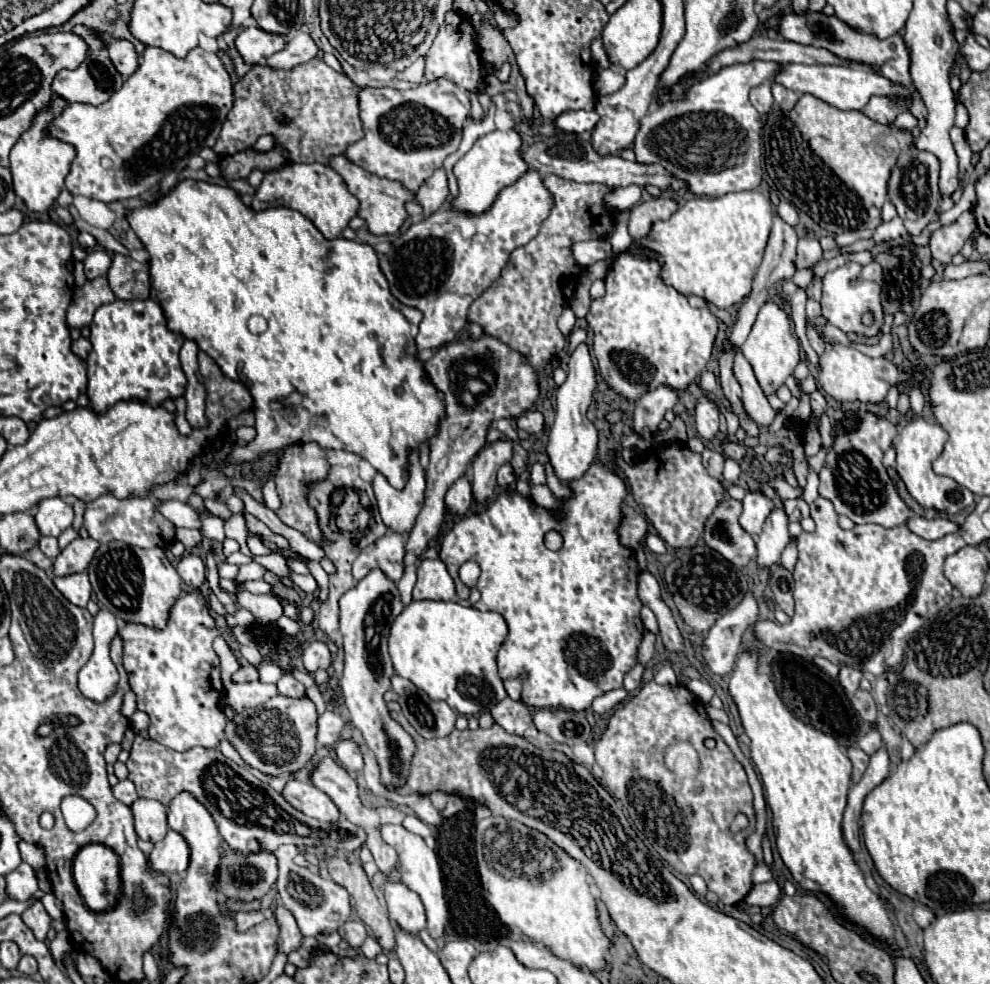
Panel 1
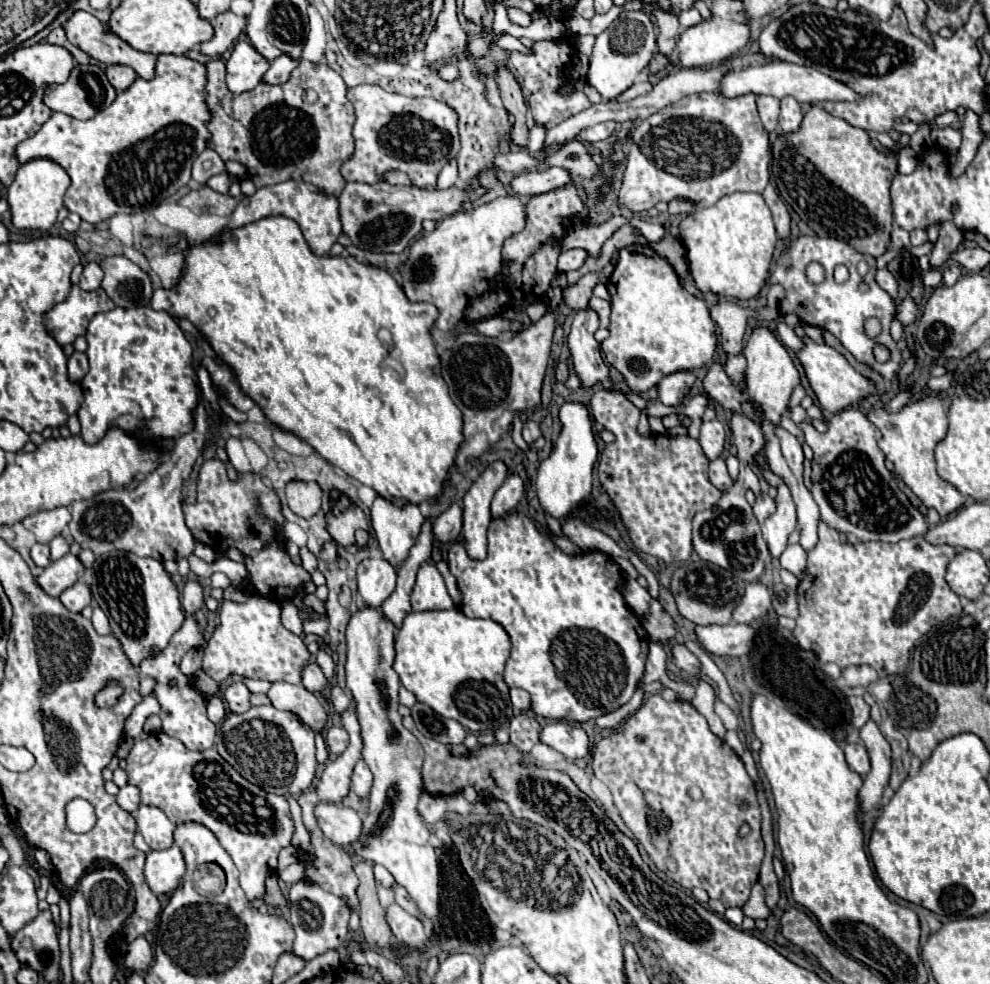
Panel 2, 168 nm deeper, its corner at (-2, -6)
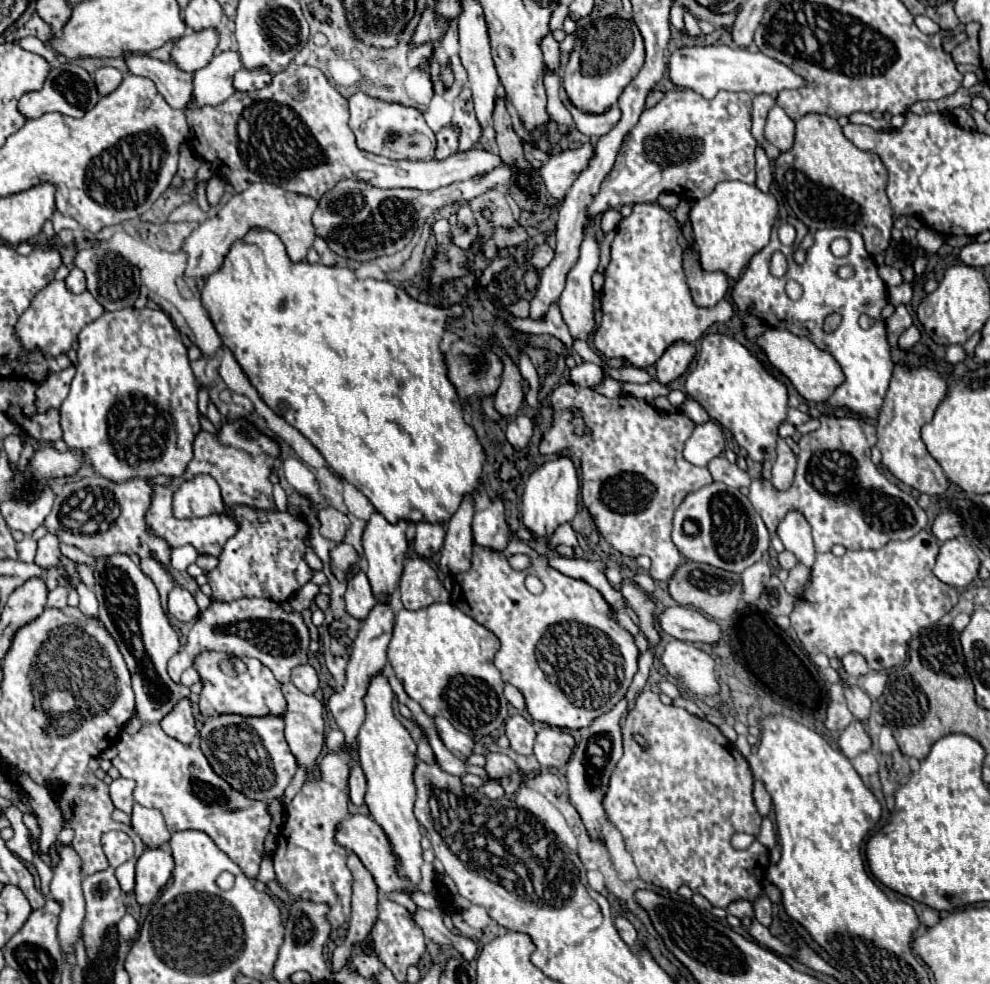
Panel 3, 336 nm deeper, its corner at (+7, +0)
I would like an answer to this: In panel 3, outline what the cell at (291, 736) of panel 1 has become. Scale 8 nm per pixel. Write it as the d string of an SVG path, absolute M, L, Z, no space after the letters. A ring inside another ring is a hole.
M219 714L205 720L201 728L201 750L207 754L213 770L225 778L235 790L249 798L273 800L281 798L291 778L297 772L297 758L291 754L285 740L283 716L239 716Z

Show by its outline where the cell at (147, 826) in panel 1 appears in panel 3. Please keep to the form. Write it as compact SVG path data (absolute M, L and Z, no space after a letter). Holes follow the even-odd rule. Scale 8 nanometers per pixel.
M135 804L133 806L133 814L131 814L133 822L133 830L135 834L149 846L149 848L155 848L155 846L161 846L165 844L171 834L165 826L165 820L163 820L163 814L155 808L145 808L141 804Z

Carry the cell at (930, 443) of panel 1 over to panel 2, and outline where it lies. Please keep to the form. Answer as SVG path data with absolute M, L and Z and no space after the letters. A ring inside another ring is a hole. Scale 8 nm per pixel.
M924 394L922 398L908 402L898 412L888 412L884 406L880 406L870 410L866 416L882 432L882 440L878 442L878 446L886 454L886 460L894 464L896 474L924 502L924 506L936 508L942 518L964 506L966 498L952 484L938 476L934 464L934 448L946 436L948 430L946 408L938 394Z

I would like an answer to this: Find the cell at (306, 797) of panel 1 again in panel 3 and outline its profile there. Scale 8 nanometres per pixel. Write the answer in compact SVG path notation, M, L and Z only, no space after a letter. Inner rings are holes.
M349 814L339 826L337 826L337 832L335 832L335 842L339 846L343 846L345 850L349 852L355 852L363 866L373 874L375 878L375 884L379 886L379 892L385 894L385 892L393 892L393 890L411 890L415 888L411 882L399 878L395 874L395 856L391 854L391 846L387 846L387 836L383 834L381 826L377 822L373 822L369 816L361 816L361 814Z

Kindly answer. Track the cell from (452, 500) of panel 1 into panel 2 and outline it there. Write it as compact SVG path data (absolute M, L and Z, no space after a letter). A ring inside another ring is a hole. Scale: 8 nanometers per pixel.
M452 504L444 514L432 522L434 538L442 544L452 544L460 538L462 532L462 510L458 504Z

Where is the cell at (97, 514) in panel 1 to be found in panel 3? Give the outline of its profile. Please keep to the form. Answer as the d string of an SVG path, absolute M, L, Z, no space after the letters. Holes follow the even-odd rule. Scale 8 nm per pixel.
M101 476L69 480L57 494L53 512L47 516L45 526L61 542L71 544L95 558L103 554L125 552L169 564L171 546L161 536L153 534L145 520L151 502L153 486L147 478L131 478L121 484Z

